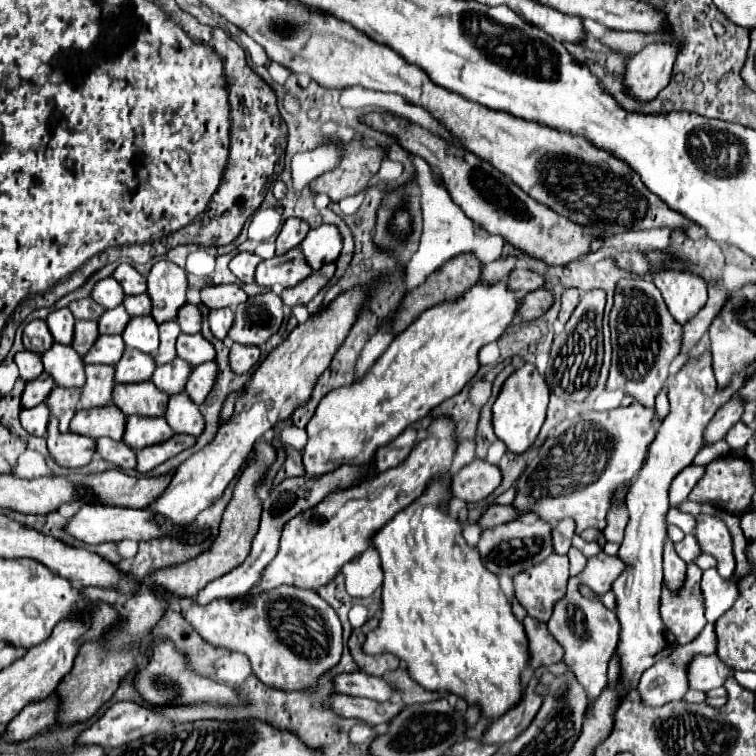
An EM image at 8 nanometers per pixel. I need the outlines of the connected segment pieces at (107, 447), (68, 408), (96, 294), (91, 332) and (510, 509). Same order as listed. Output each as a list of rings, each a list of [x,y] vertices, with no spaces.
[[[100,438],[96,442],[98,442],[98,454],[104,460],[112,462],[122,470],[136,468],[136,452],[126,442],[116,442],[112,438]]]
[[[56,386],[52,394],[48,396],[46,404],[50,412],[60,420],[60,430],[68,432],[72,416],[78,412],[78,400],[80,400],[80,388],[62,388]]]
[[[114,278],[100,280],[92,290],[92,300],[96,300],[100,306],[104,306],[108,310],[120,306],[124,302],[124,296],[126,294],[124,294],[122,286]]]
[[[78,320],[72,348],[76,348],[76,352],[80,352],[80,356],[84,356],[94,346],[96,338],[98,338],[98,324],[94,320]]]
[[[494,504],[486,510],[486,514],[480,518],[480,526],[482,528],[494,528],[494,526],[500,526],[500,524],[506,524],[510,520],[518,520],[520,516],[524,516],[526,512],[520,512],[514,504],[508,504],[508,506],[500,506],[500,504]]]

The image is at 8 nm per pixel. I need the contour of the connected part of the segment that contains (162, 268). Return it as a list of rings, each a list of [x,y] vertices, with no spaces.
[[[158,260],[148,274],[148,294],[152,298],[152,316],[156,324],[174,320],[186,304],[186,274],[180,266],[168,260]]]

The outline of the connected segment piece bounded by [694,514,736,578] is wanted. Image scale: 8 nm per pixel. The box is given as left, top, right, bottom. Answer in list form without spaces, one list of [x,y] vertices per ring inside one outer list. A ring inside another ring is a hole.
[[[706,514],[696,516],[696,520],[698,520],[698,524],[696,524],[694,536],[698,538],[702,552],[712,554],[718,560],[716,568],[718,568],[720,576],[730,578],[734,574],[736,560],[732,554],[732,534],[730,534],[728,526],[720,518],[706,516]]]

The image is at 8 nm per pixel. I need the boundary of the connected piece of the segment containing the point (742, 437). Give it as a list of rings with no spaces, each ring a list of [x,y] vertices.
[[[742,421],[735,424],[735,429],[729,430],[729,435],[725,436],[725,440],[732,450],[744,450],[744,446],[755,435],[755,431]]]

